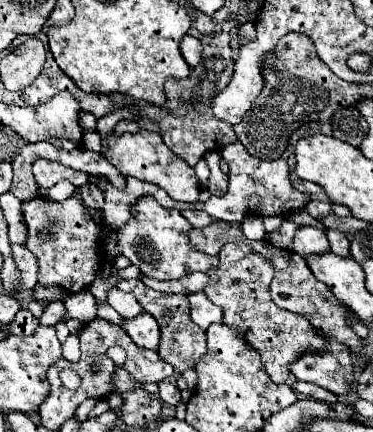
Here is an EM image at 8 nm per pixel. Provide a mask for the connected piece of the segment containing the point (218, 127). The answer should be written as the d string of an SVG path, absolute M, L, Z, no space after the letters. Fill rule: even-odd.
M226 33L204 35L200 39L200 43L204 47L202 61L196 67L192 67L192 71L186 79L170 79L166 83L164 107L150 107L150 103L132 107L138 115L144 115L150 121L158 123L164 143L170 147L172 153L176 153L180 159L184 159L190 167L196 167L196 163L204 157L204 153L218 151L224 145L236 141L232 125L226 125L224 121L216 119L212 113L212 97L228 85L228 79L232 79L236 51L232 49L230 37ZM186 105L190 105L192 109L188 109Z

